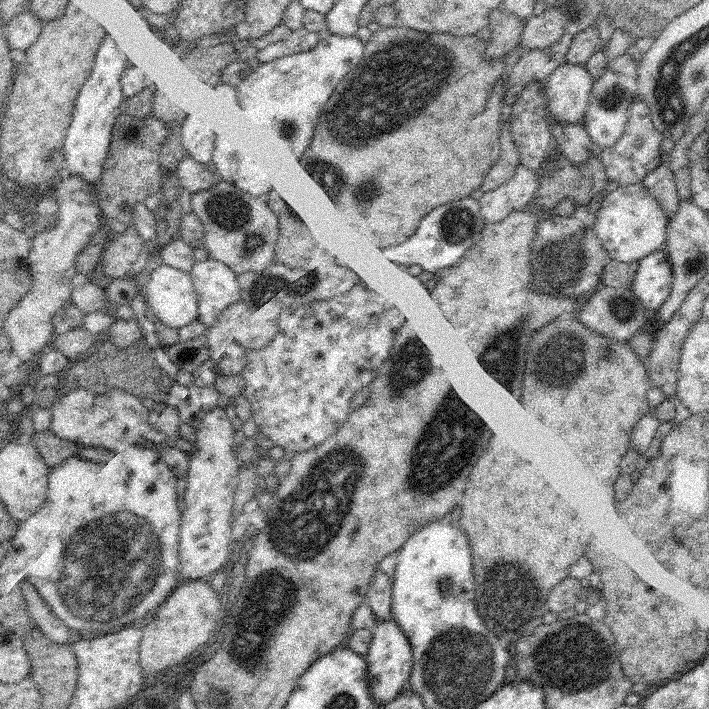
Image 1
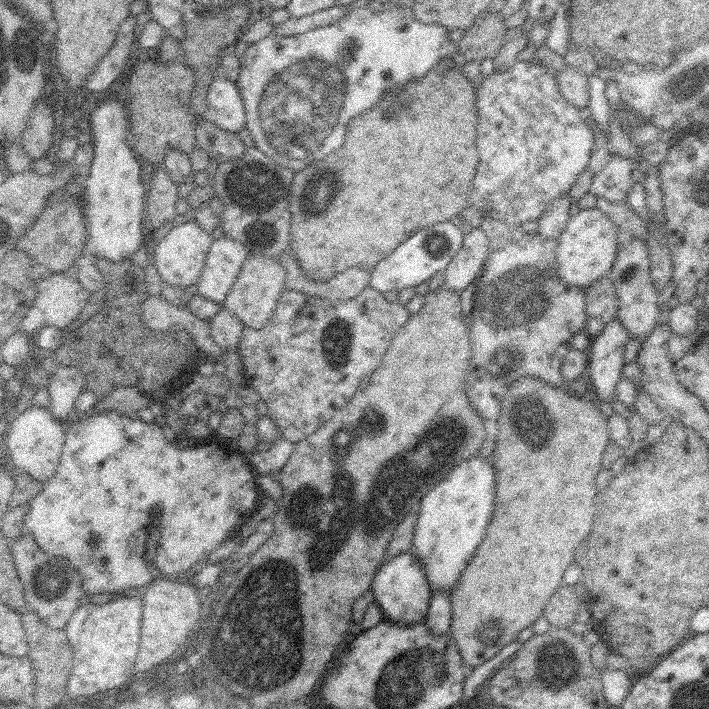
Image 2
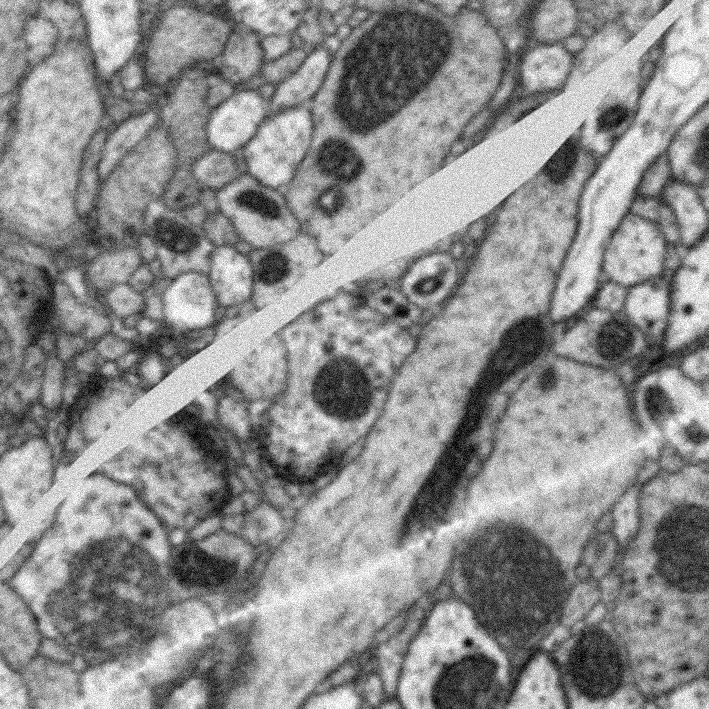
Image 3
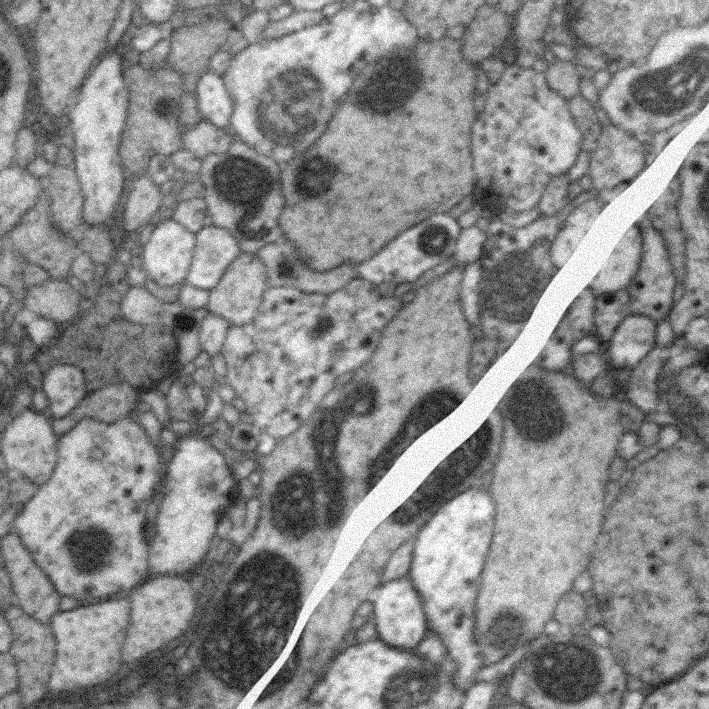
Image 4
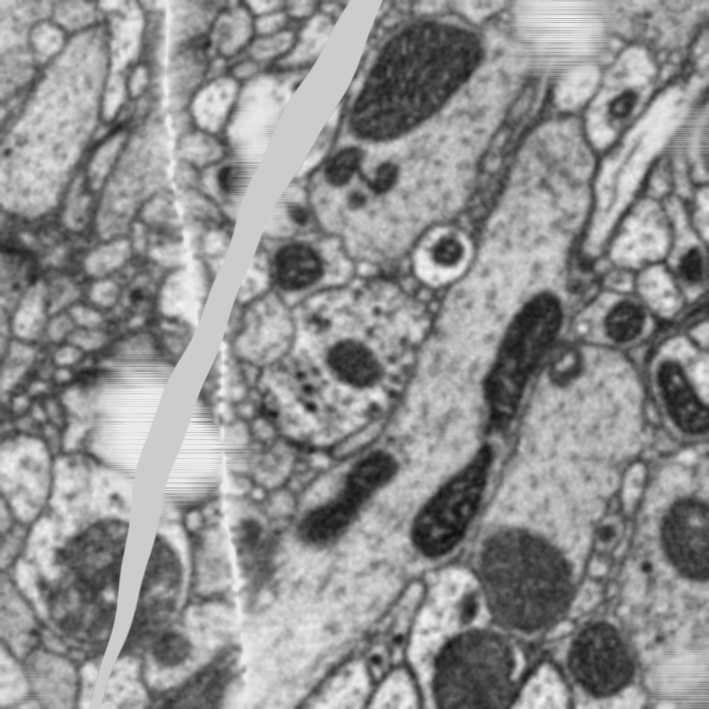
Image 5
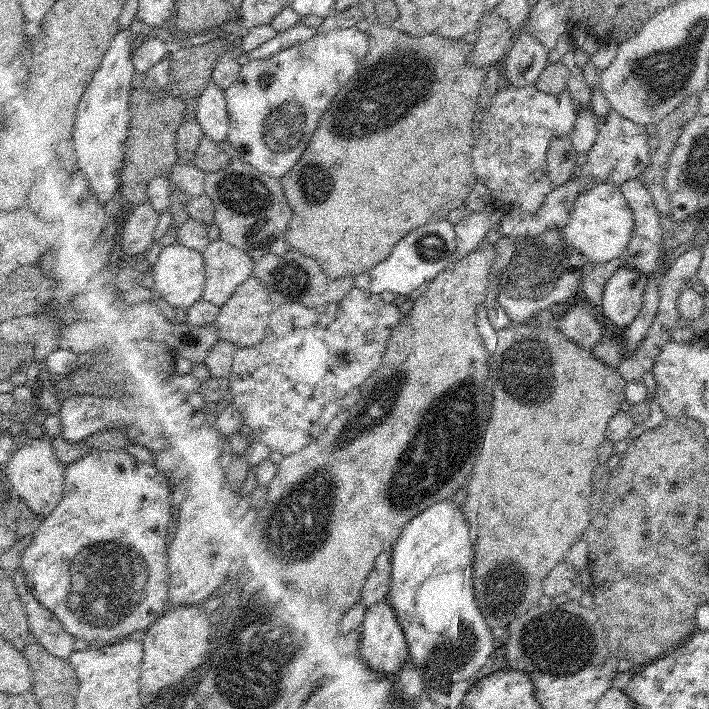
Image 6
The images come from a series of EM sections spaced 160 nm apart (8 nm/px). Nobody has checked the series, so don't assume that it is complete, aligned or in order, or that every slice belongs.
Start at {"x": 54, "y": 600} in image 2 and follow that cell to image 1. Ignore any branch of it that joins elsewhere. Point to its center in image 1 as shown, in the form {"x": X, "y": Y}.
{"x": 41, "y": 614}

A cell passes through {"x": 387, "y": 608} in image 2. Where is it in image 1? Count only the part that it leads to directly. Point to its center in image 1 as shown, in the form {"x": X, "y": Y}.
{"x": 390, "y": 660}

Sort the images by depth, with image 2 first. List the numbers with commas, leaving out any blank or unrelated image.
2, 4, 6, 1, 5, 3

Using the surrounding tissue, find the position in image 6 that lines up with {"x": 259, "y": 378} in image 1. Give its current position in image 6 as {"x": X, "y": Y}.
{"x": 250, "y": 384}

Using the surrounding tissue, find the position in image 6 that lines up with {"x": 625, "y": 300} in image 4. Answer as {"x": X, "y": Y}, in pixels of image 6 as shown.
{"x": 610, "y": 269}

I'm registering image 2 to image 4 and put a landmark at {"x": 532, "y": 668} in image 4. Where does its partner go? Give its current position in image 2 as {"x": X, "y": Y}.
{"x": 524, "y": 662}

